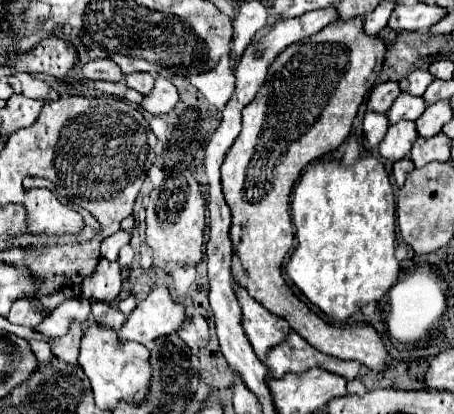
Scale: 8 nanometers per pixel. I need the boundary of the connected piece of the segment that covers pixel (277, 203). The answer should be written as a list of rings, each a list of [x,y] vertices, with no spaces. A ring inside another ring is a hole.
[[[362,17],[330,23],[316,35],[286,47],[286,51],[282,51],[278,59],[274,59],[274,63],[270,65],[266,83],[258,91],[256,99],[252,99],[242,109],[242,131],[236,137],[234,145],[228,149],[226,159],[222,163],[222,191],[226,205],[232,213],[232,233],[234,227],[240,227],[236,255],[242,263],[244,273],[248,275],[248,283],[238,285],[242,285],[248,291],[248,295],[262,307],[266,307],[270,313],[286,319],[292,331],[304,337],[318,351],[338,359],[354,359],[378,373],[386,369],[384,363],[388,357],[380,335],[370,325],[330,325],[322,321],[314,311],[306,307],[306,303],[302,303],[292,293],[292,289],[282,279],[280,267],[294,241],[294,225],[288,211],[292,187],[308,163],[320,159],[326,153],[332,153],[350,135],[358,107],[364,101],[364,95],[372,89],[374,79],[382,69],[384,53],[386,45],[378,37],[362,33]]]

